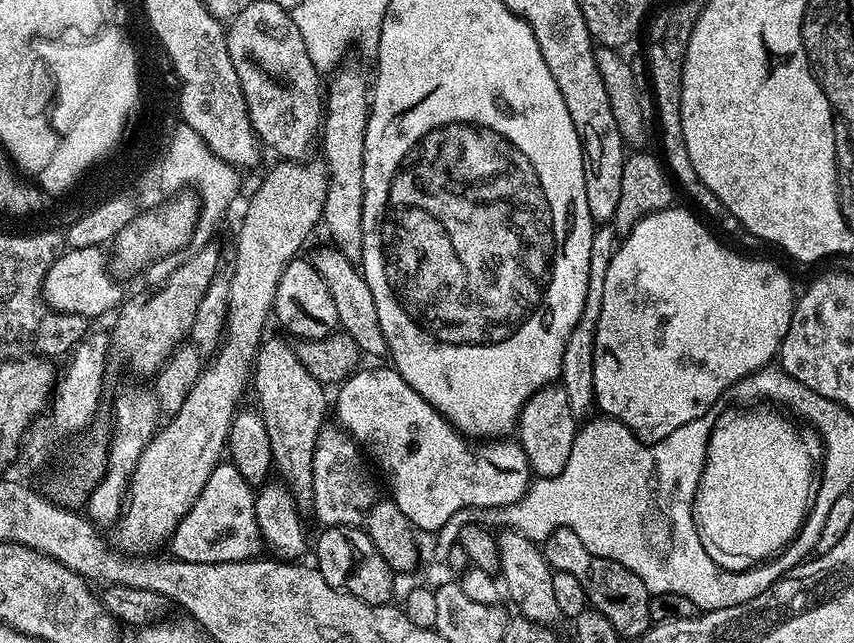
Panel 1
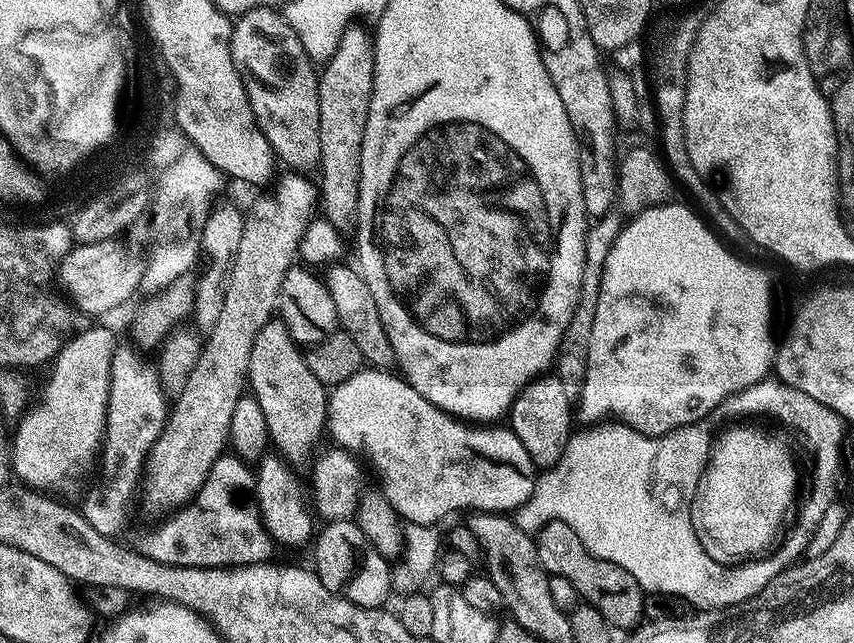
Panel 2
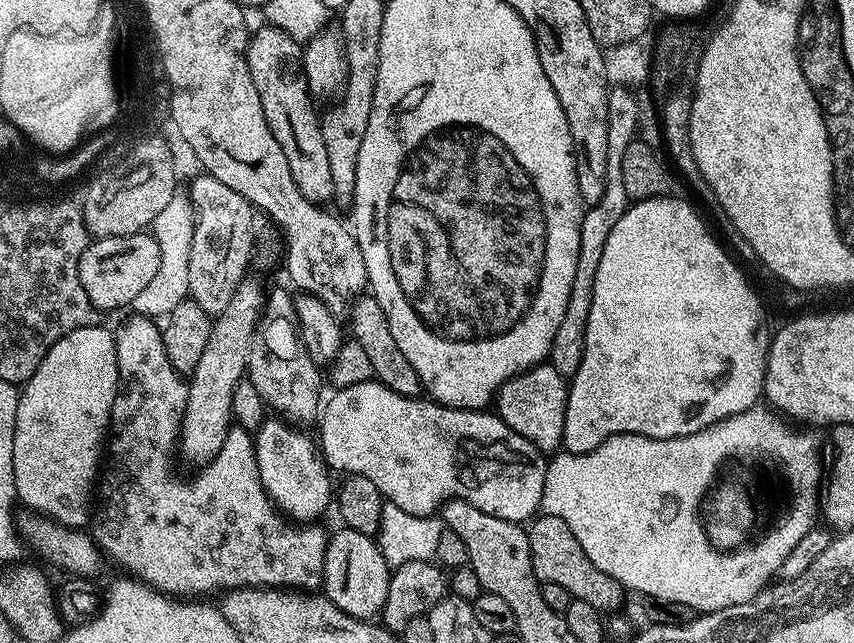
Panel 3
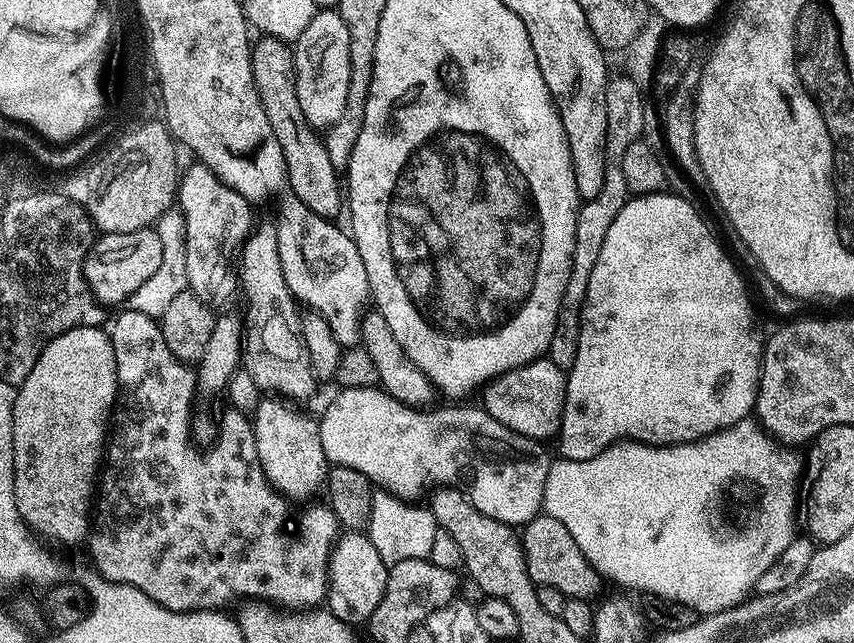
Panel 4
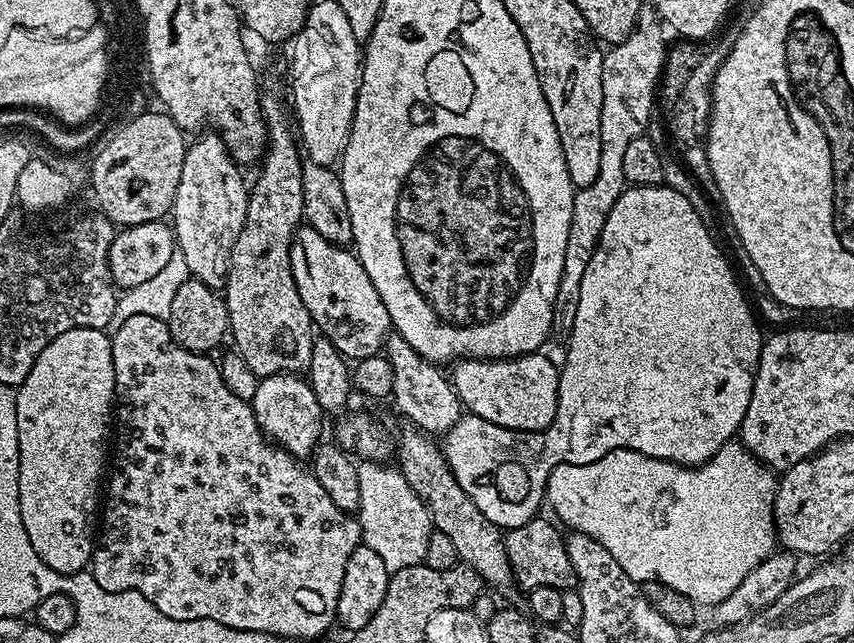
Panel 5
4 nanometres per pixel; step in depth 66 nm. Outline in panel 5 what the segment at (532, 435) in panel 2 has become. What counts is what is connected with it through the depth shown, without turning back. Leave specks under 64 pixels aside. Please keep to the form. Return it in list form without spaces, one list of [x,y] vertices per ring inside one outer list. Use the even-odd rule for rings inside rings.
[[[539,351],[511,358],[461,359],[450,372],[452,388],[471,415],[510,430],[542,432],[554,422],[560,389],[560,368],[544,355]]]

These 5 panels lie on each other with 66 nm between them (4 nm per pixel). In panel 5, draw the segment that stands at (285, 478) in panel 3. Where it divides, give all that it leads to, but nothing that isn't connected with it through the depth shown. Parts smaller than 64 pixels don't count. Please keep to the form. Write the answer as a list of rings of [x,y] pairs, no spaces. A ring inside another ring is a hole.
[[[279,372],[263,377],[258,390],[254,390],[254,398],[250,403],[261,432],[271,443],[297,458],[311,457],[315,453],[322,440],[320,435],[324,432],[326,413],[318,406],[318,398],[314,398],[312,385],[303,375]]]

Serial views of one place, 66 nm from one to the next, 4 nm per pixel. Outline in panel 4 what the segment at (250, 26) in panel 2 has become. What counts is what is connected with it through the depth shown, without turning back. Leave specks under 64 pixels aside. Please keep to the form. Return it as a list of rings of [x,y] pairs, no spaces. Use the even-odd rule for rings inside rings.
[[[261,35],[259,39],[252,44],[252,73],[260,101],[266,110],[266,118],[270,122],[270,130],[274,130],[278,146],[282,146],[288,171],[287,187],[291,195],[297,196],[314,214],[324,220],[335,221],[335,216],[342,212],[342,180],[336,177],[339,176],[338,169],[330,162],[330,154],[326,154],[321,135],[306,120],[306,114],[298,104],[293,49],[285,41],[275,40],[273,36]]]

